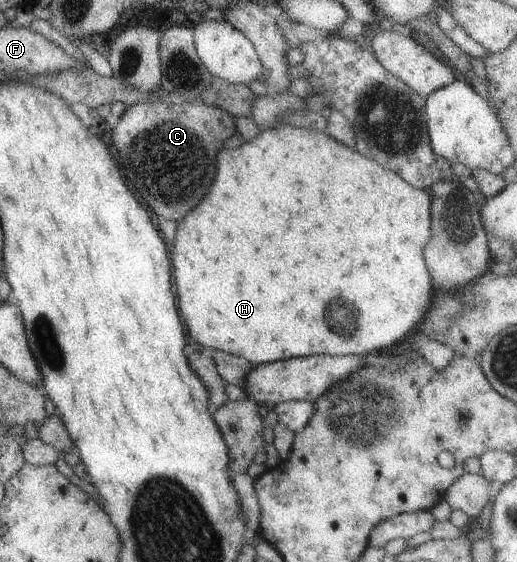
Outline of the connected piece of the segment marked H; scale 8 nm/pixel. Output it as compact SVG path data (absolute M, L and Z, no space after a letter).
M280 124L271 128L261 130L258 135L251 138L250 141L245 141L236 148L222 148L216 153L216 161L218 161L218 169L216 169L216 179L208 191L208 195L200 201L200 205L196 205L182 221L175 227L174 243L170 249L170 263L172 263L173 283L176 285L176 303L178 303L178 311L180 317L186 325L186 331L190 333L190 337L194 342L200 343L205 349L211 348L213 350L220 350L226 353L244 358L253 366L272 363L272 361L288 359L296 356L312 356L316 354L343 355L343 354L357 354L366 355L378 353L380 349L398 343L400 339L404 339L410 329L414 329L417 325L421 325L425 314L431 307L432 298L434 297L431 280L423 261L422 249L429 241L431 230L429 221L430 197L428 193L424 193L422 189L417 189L403 181L396 173L389 170L384 170L378 163L367 159L352 151L350 147L344 146L342 143L335 141L331 136L328 137L325 133L319 131L312 131L301 127L292 127L291 125Z

